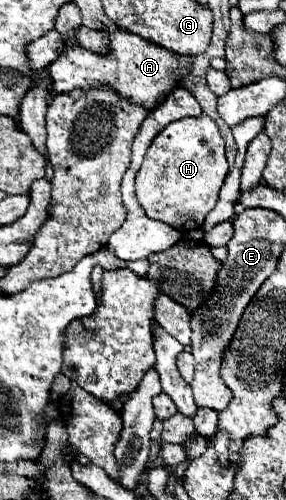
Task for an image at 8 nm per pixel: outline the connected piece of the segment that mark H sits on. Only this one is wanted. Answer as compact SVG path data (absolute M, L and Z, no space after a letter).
M201 113L199 117L187 117L181 121L169 123L151 143L147 149L145 161L135 177L135 191L141 207L145 209L147 217L163 221L171 227L175 227L181 233L187 233L191 229L199 229L207 217L207 213L215 207L219 189L225 181L225 175L229 171L227 159L225 159L225 139L219 133L217 123Z

